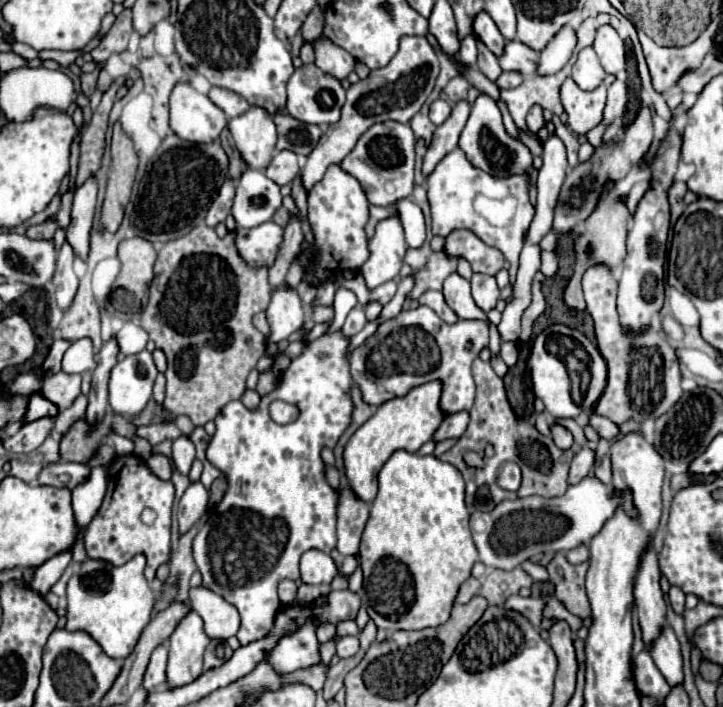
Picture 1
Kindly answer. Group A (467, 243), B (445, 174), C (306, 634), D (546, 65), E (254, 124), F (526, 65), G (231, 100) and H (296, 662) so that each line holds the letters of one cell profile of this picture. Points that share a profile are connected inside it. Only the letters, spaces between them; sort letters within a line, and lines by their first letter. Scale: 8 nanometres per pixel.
A
B
C H
D
E
F
G

